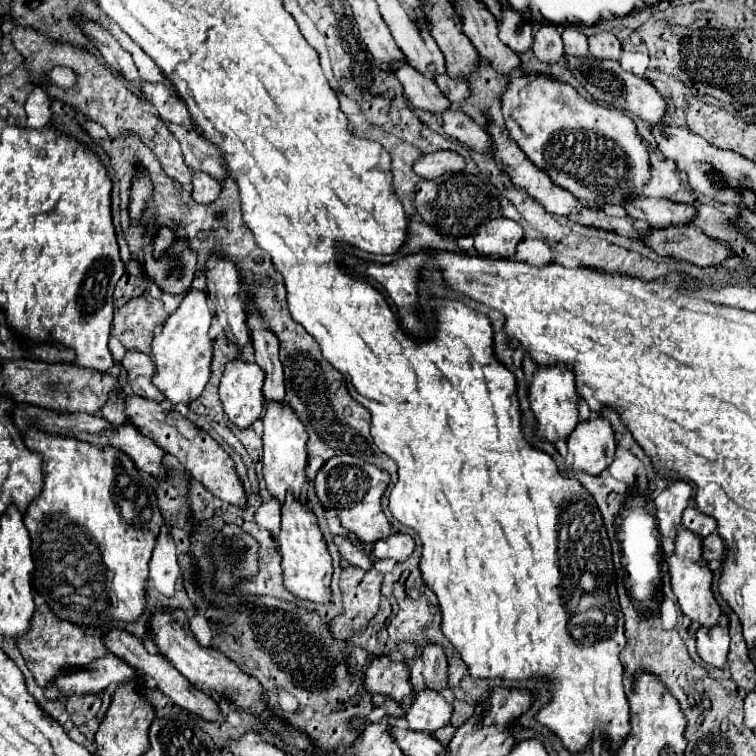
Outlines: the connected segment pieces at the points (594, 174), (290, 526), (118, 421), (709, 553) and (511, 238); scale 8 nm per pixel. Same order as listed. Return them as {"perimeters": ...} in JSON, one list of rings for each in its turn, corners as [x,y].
{"perimeters":[[[[528,74],[512,78],[502,94],[502,114],[510,136],[530,162],[588,206],[624,206],[642,196],[652,178],[650,154],[634,122],[618,110],[584,100],[564,82]]],[[[286,500],[282,506],[282,530],[278,536],[278,544],[282,548],[282,568],[284,568],[284,586],[300,600],[308,602],[318,602],[318,604],[328,604],[332,598],[330,592],[330,580],[332,580],[332,558],[326,550],[326,542],[322,538],[322,532],[316,524],[316,516],[306,504],[298,504],[296,500]]],[[[112,396],[106,406],[100,410],[102,412],[102,418],[110,422],[110,426],[118,428],[118,426],[124,426],[128,420],[126,420],[126,412],[124,412],[124,404],[120,400],[120,396]]],[[[714,532],[714,534],[710,534],[710,536],[706,536],[704,540],[702,540],[702,556],[710,562],[710,560],[720,560],[722,556],[724,556],[724,552],[726,552],[726,548],[724,548],[724,544],[722,544],[722,538]]],[[[502,216],[482,226],[482,230],[474,238],[474,248],[478,254],[484,254],[484,256],[512,258],[522,238],[524,238],[522,226]]]]}

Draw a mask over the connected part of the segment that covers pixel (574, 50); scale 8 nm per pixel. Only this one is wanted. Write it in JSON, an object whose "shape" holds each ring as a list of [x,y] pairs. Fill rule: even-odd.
{"shape":[[[566,28],[562,32],[562,40],[564,40],[564,54],[568,56],[588,56],[588,40],[580,30],[574,28]]]}

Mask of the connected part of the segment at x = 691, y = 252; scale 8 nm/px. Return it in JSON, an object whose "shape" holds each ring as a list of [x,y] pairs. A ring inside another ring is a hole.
{"shape":[[[694,224],[670,226],[664,230],[650,228],[644,240],[658,254],[682,258],[696,266],[720,266],[736,256],[726,242],[710,238],[702,228]]]}

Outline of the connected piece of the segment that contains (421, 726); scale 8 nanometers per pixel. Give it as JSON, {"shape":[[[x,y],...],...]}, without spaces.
{"shape":[[[422,690],[414,694],[412,706],[406,710],[406,720],[410,730],[434,732],[450,722],[452,706],[438,694]]]}

